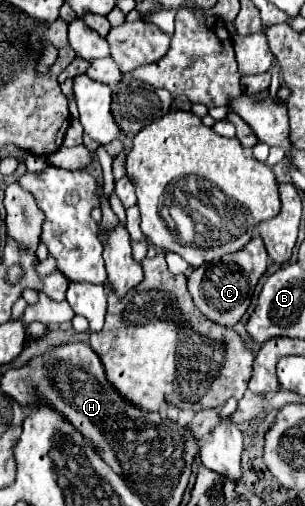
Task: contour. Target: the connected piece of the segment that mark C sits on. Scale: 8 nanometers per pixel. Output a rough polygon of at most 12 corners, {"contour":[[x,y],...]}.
{"contour":[[255,236],[189,274],[203,316],[235,326],[269,256]]}

